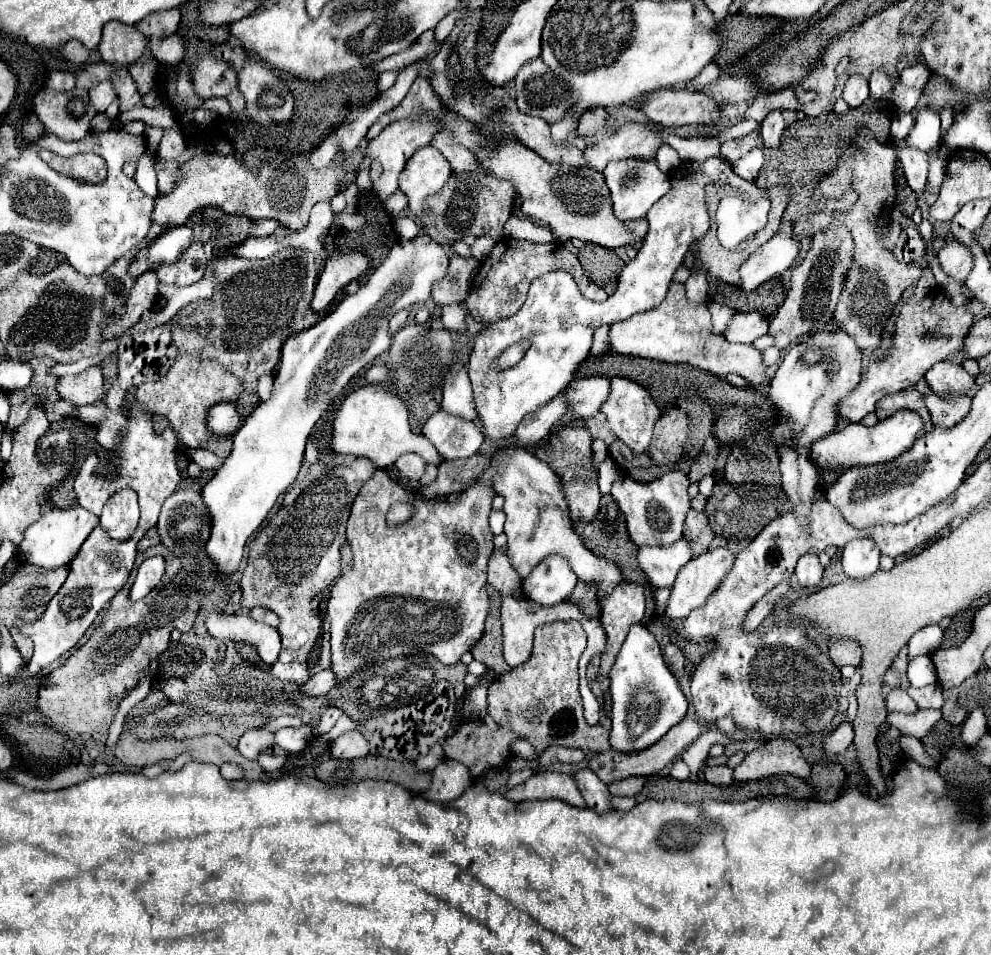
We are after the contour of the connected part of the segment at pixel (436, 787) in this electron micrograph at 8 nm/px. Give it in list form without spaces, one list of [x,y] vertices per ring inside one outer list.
[[[443,760],[431,772],[431,786],[421,796],[431,802],[457,800],[465,790],[463,788],[463,774],[465,774],[465,788],[467,788],[473,782],[473,778],[469,776],[469,770],[455,760]]]

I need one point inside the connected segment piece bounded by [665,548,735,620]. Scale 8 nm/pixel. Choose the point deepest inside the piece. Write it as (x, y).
(699, 578)

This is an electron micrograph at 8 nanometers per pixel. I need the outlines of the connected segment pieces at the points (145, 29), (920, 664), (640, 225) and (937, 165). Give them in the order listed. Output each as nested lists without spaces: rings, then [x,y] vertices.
[[[175,8],[175,10],[167,10],[167,12],[157,12],[155,16],[147,16],[139,24],[135,24],[135,28],[139,32],[143,32],[147,38],[171,36],[177,32],[179,22],[181,22],[181,12]]]
[[[918,656],[910,661],[907,676],[911,686],[915,688],[937,684],[937,672],[930,656]]]
[[[639,218],[639,220],[631,220],[627,222],[627,228],[637,236],[637,238],[643,238],[649,230],[649,222],[645,218]]]
[[[929,150],[927,154],[929,154],[929,182],[939,188],[945,174],[945,160],[939,160],[939,154],[935,150]]]

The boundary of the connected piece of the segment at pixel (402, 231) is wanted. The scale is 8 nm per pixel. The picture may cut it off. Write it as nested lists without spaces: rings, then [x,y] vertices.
[[[397,218],[395,220],[395,226],[397,226],[397,234],[401,238],[411,240],[411,238],[415,238],[419,234],[419,226],[411,218]]]

